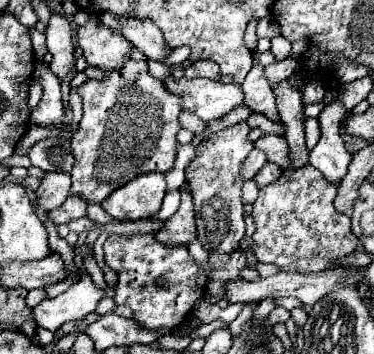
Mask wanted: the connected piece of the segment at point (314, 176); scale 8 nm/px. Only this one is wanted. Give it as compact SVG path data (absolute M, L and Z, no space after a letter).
M312 165L284 171L280 179L262 187L252 209L256 223L252 251L256 259L260 263L274 263L286 273L318 273L336 267L340 259L356 249L358 237L350 231L350 217L334 209L334 199L336 187Z

